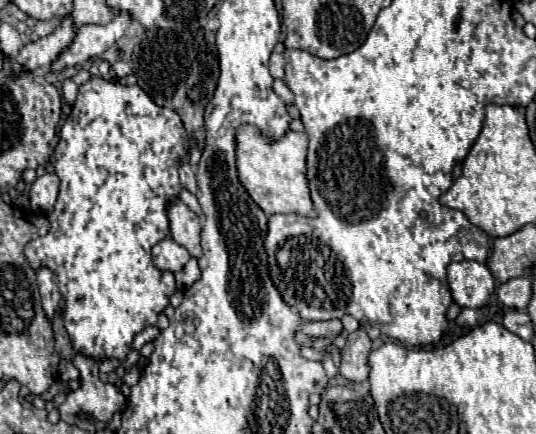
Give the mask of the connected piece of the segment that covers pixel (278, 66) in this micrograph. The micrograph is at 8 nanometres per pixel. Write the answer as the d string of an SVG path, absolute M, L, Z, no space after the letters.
M272 53L268 69L270 69L270 73L272 73L274 79L282 79L284 77L284 63L286 61L284 61L284 57L280 53Z

